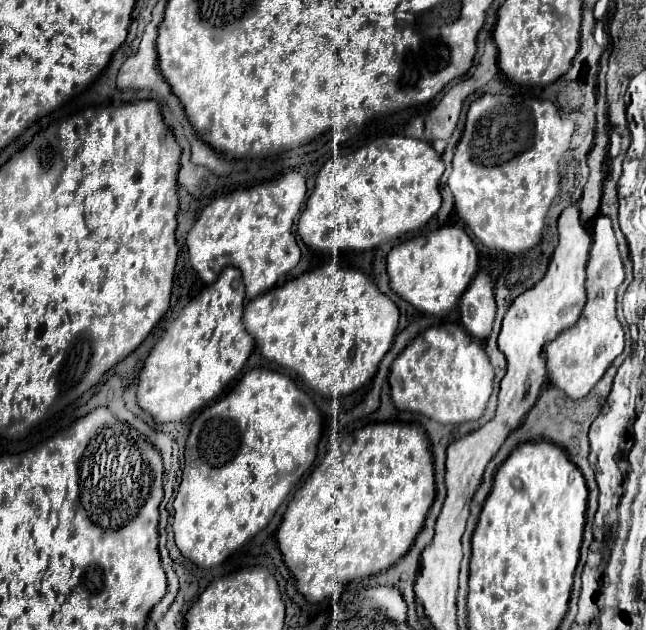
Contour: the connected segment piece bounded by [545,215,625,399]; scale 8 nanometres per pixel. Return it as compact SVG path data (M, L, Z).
M597 215L593 221L593 243L587 261L587 303L579 321L563 331L559 337L555 337L545 349L549 381L571 399L585 397L603 377L613 359L623 351L623 329L615 317L615 293L623 279L625 273L611 219L605 215Z

